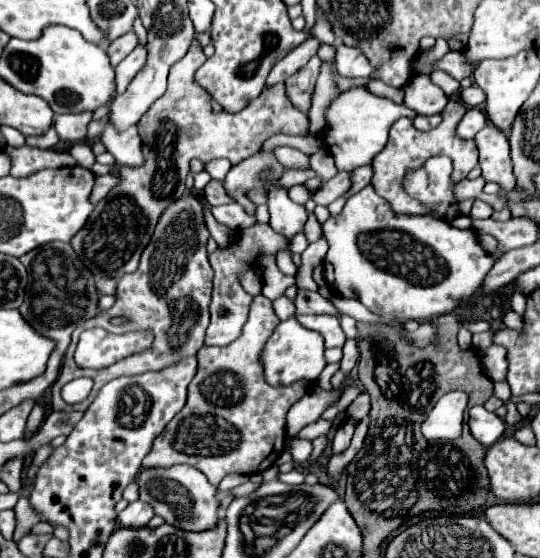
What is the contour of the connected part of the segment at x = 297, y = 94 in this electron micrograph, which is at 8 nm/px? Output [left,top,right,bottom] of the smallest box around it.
[286,55,322,113]

